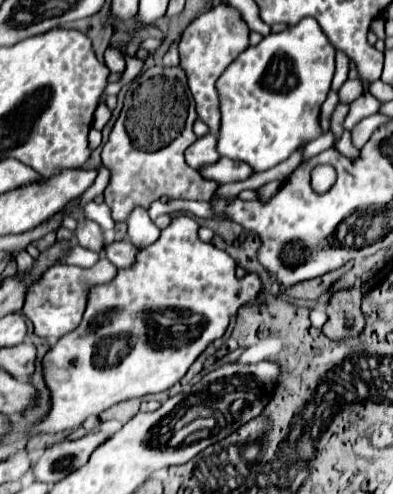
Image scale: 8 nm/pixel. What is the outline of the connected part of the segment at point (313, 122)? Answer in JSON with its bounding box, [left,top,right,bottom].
[217,17,335,173]

